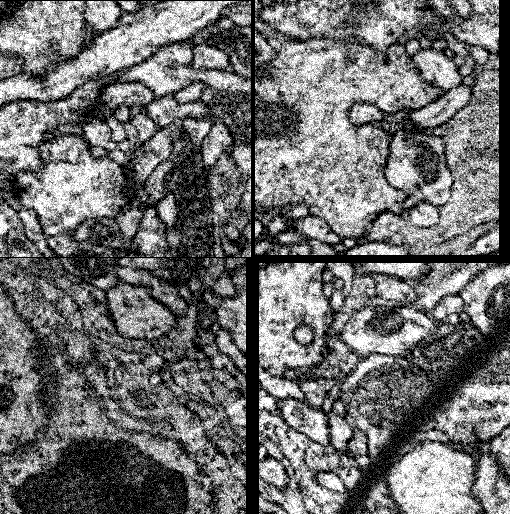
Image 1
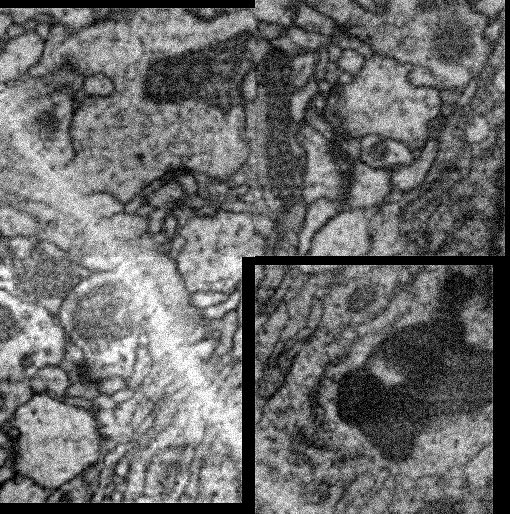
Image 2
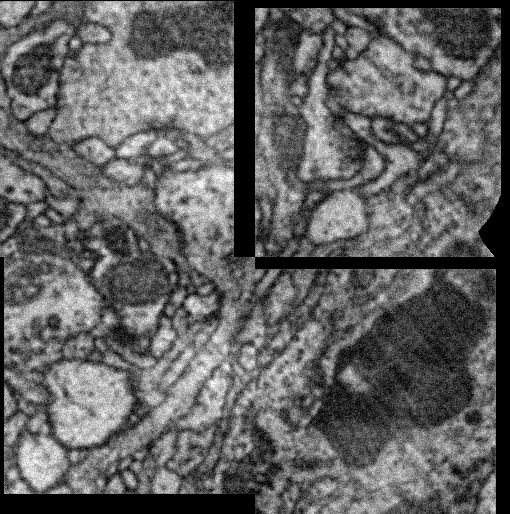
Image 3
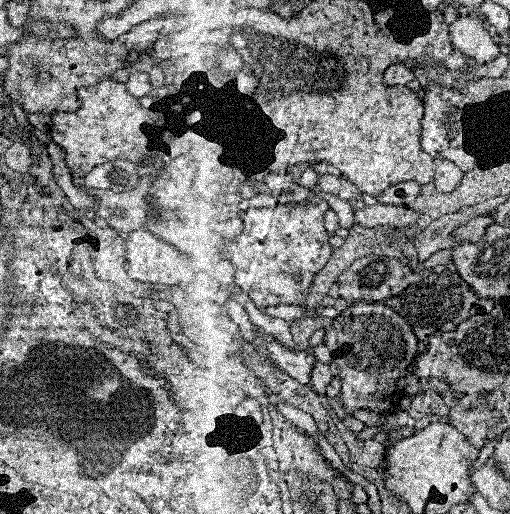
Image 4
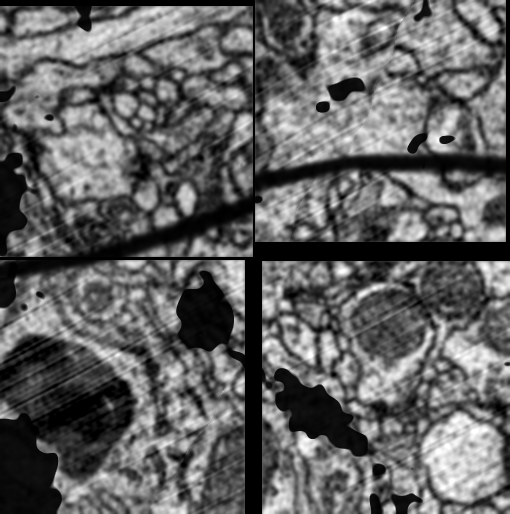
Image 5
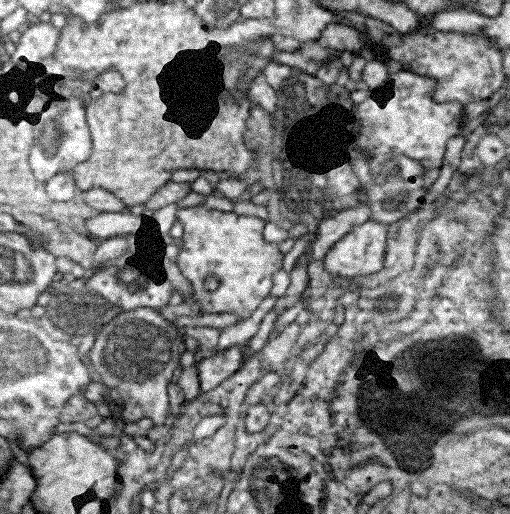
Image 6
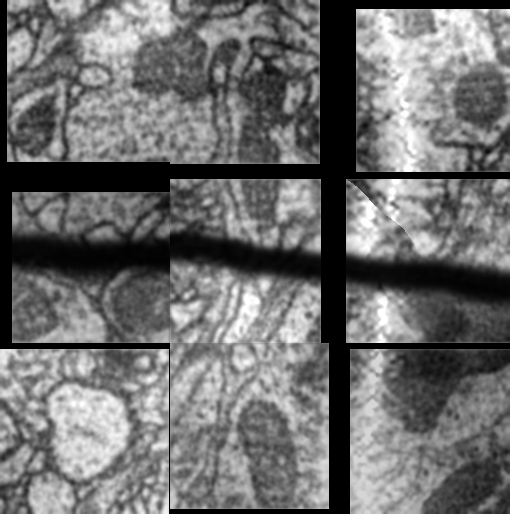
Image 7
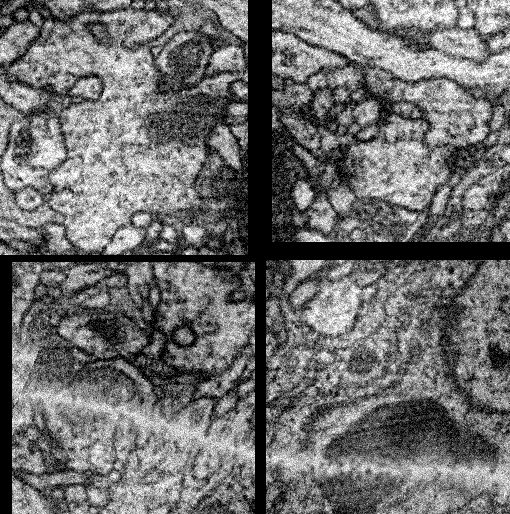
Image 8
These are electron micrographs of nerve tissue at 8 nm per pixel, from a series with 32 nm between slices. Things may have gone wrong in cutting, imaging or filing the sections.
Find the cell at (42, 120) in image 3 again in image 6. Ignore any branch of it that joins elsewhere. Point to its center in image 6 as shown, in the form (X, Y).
(60, 188)

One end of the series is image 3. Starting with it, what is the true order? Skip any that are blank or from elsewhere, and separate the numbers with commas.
3, 7, 2, 4, 6, 1, 8, 5

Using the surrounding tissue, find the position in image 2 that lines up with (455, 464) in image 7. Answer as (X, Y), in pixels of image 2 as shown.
(428, 495)

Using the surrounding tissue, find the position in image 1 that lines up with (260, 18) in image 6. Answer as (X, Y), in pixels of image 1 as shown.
(208, 67)

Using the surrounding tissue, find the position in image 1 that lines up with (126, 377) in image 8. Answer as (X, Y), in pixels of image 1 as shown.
(368, 372)

